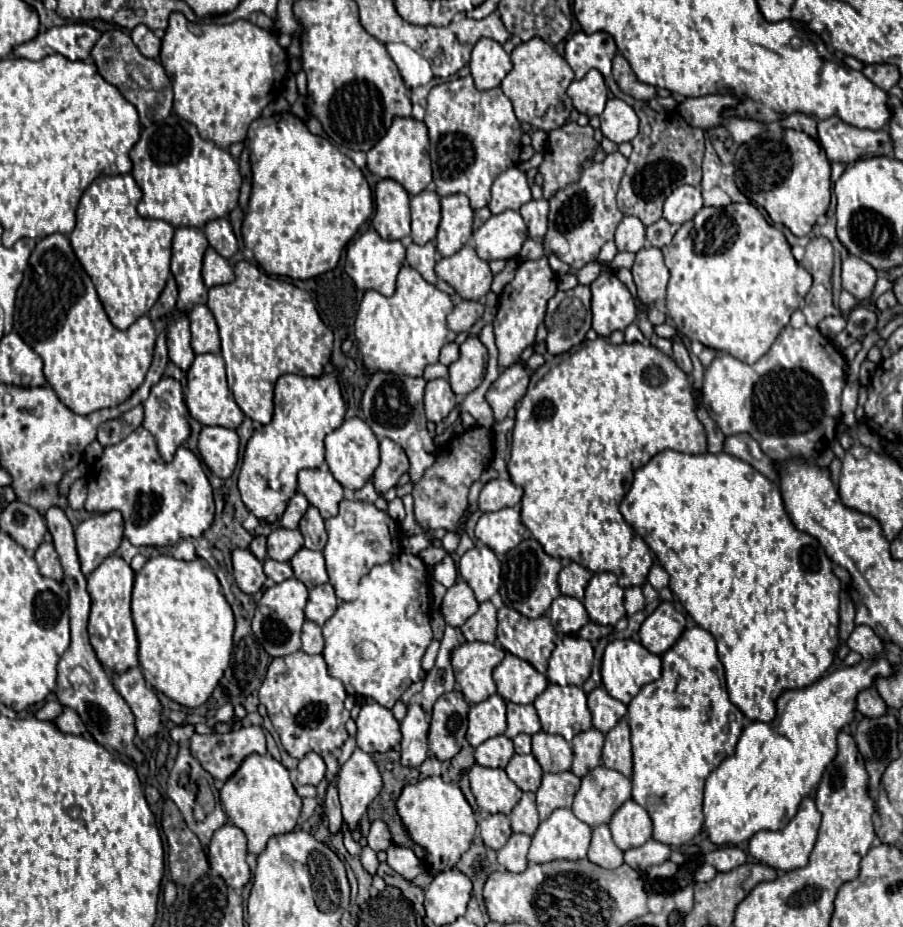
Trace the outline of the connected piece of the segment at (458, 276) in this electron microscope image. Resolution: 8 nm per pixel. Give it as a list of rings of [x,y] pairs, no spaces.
[[[465,245],[451,257],[443,257],[435,265],[435,273],[439,279],[447,281],[461,299],[469,301],[483,299],[493,281],[489,263],[479,259],[471,245]]]

